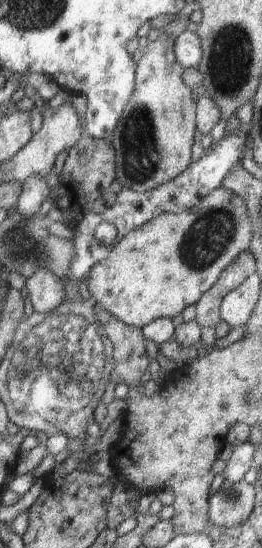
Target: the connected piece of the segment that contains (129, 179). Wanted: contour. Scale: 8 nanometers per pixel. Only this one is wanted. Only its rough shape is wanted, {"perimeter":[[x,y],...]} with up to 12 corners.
{"perimeter":[[149,42],[110,141],[140,193],[193,164],[195,103],[173,54]]}

